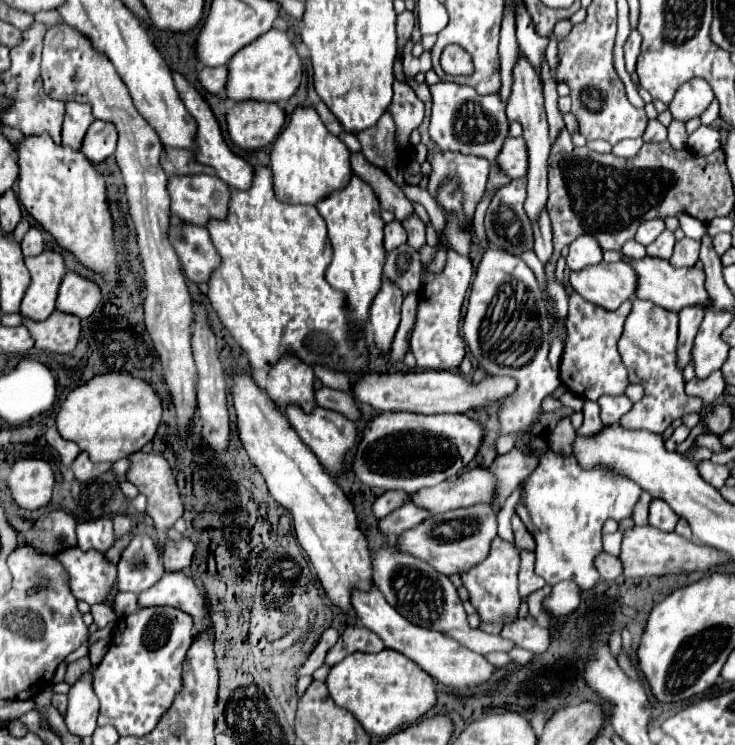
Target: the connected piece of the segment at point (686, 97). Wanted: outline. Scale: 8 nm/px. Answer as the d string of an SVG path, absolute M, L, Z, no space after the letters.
M704 79L686 81L674 95L672 103L668 105L672 117L676 121L686 123L692 117L698 117L710 103L714 101L714 93Z

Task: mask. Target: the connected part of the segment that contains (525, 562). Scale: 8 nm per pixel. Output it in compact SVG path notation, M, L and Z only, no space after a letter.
M522 551L520 559L522 559L520 575L518 575L518 579L520 579L520 595L522 595L522 599L526 599L530 593L542 589L546 585L546 581L534 573L534 553Z

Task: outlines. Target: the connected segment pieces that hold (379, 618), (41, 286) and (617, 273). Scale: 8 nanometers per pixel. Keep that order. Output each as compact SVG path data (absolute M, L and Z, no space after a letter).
M374 587L368 593L360 593L354 591L352 595L352 605L358 613L360 623L366 629L372 629L374 633L378 633L378 637L384 641L386 647L400 651L402 655L406 655L408 659L412 659L416 665L420 665L420 669L424 669L430 677L434 677L436 681L456 687L456 689L464 689L468 685L478 685L484 683L492 677L494 667L478 653L472 653L470 649L458 645L456 641L452 641L450 637L438 633L438 631L430 631L430 629L422 629L418 625L412 625L410 621L406 621L400 613L396 613L394 607L390 607L384 599L384 595Z
M44 249L40 255L24 261L32 275L32 283L22 299L20 315L42 321L56 309L56 293L66 273L64 257L58 251Z
M598 263L570 273L570 285L586 301L604 309L618 309L622 301L636 297L636 271L626 263Z

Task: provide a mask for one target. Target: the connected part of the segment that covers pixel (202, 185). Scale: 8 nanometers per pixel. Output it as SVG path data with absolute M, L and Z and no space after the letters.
M210 175L168 177L170 213L194 225L206 225L208 219L222 219L228 207L228 185Z

